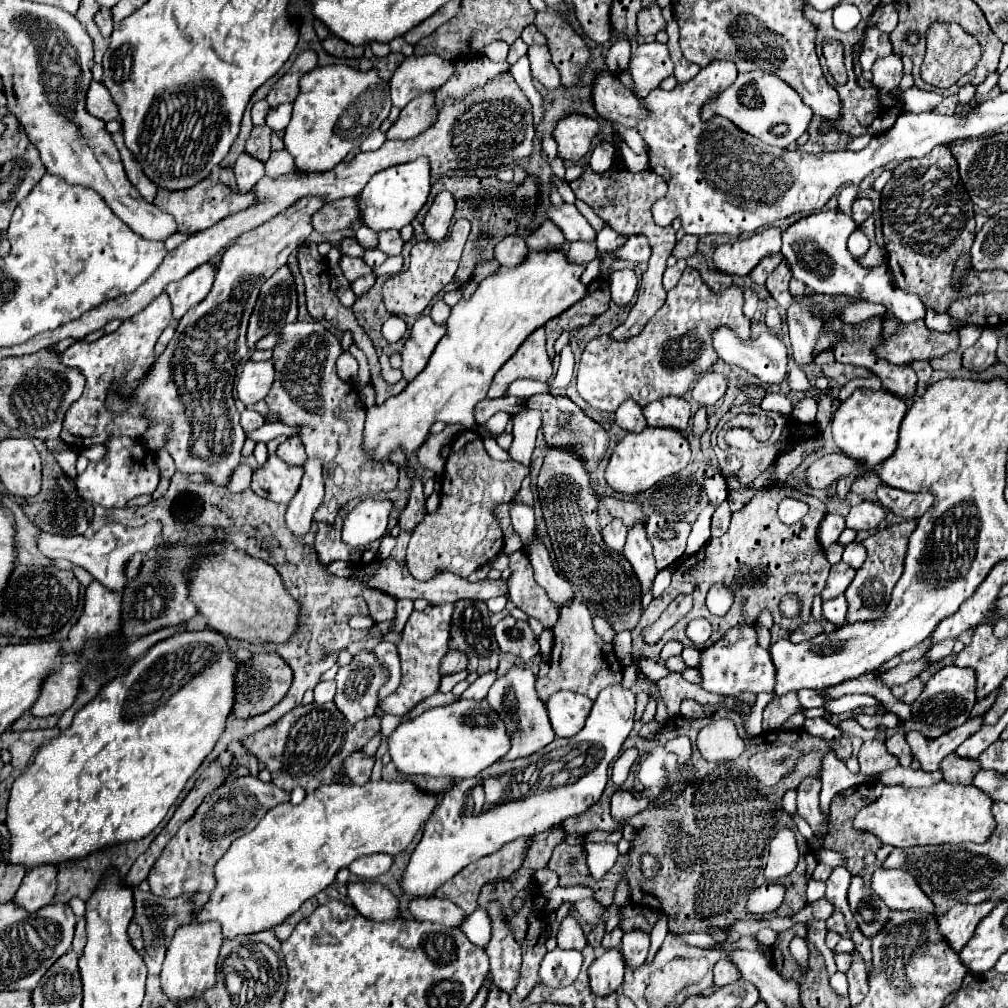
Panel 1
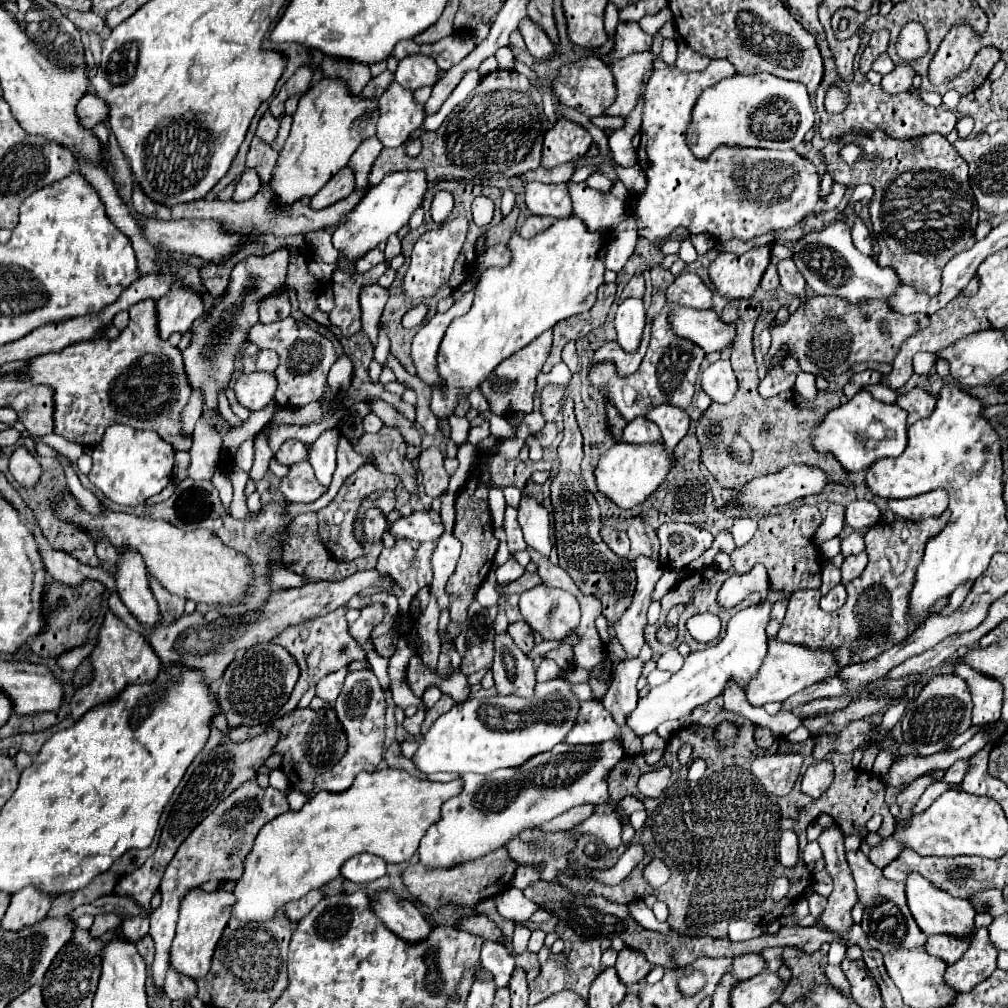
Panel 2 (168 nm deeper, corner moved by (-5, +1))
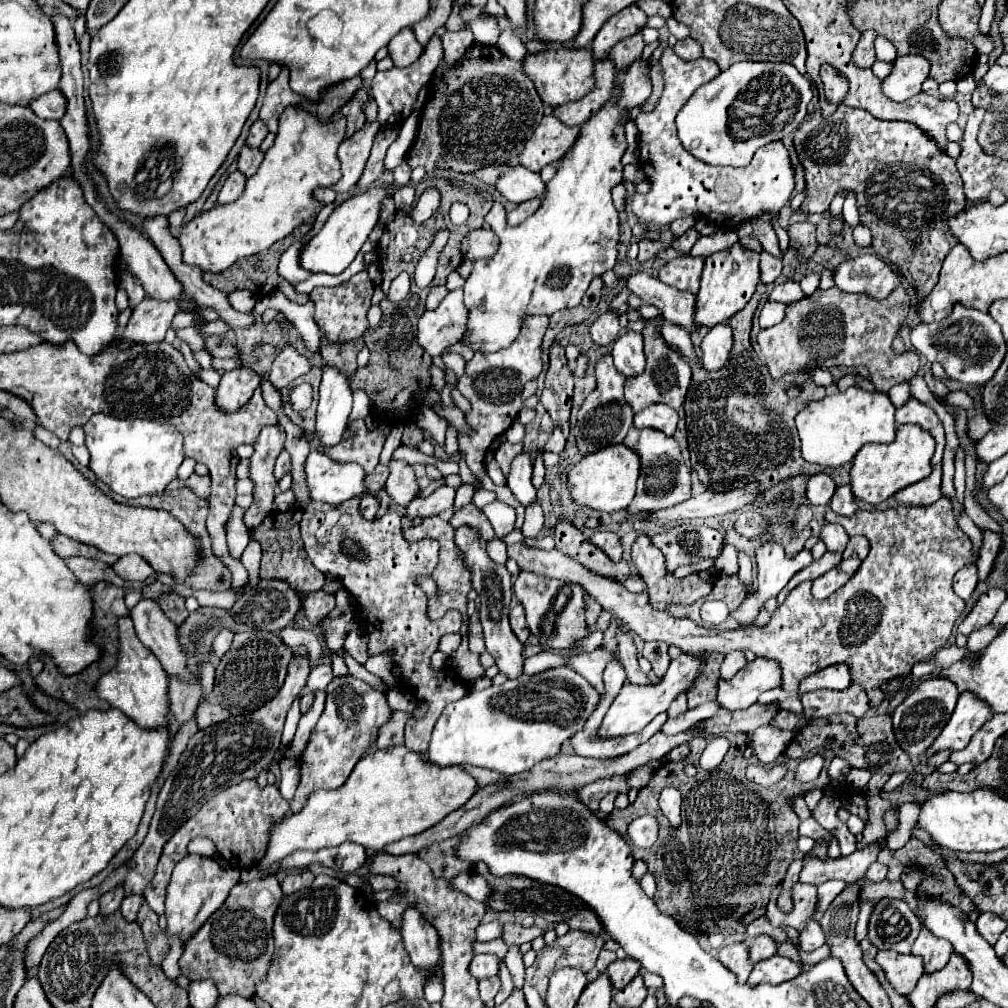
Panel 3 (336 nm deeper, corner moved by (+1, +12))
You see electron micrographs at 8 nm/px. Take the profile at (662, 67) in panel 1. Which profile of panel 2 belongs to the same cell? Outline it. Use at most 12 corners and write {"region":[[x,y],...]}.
{"region":[[652,52],[614,60],[614,106],[606,116],[626,116],[636,106],[644,72],[652,70]]}

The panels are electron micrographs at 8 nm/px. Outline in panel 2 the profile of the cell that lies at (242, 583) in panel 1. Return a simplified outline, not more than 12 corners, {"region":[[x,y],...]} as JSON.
{"region":[[68,490],[58,518],[138,550],[172,594],[196,604],[236,600],[248,558],[210,530],[112,512],[92,516]]}

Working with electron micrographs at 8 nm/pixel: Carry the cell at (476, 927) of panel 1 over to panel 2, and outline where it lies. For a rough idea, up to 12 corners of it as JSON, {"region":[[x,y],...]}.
{"region":[[486,940],[480,960],[498,988],[516,968],[502,944]]}

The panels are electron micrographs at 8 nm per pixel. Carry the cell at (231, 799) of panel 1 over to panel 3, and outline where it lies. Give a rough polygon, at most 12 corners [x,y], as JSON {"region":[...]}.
{"region":[[274,785],[220,791],[174,833],[143,893],[164,914],[172,869],[194,837],[238,869],[258,861],[290,811]]}

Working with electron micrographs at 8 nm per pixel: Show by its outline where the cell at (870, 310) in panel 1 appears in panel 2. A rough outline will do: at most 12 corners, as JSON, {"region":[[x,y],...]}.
{"region":[[792,258],[778,264],[780,286],[806,296],[806,280]]}

